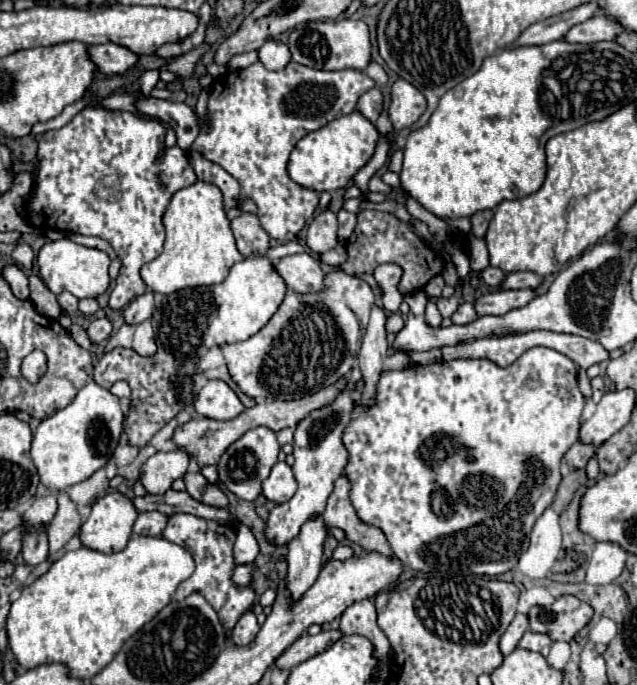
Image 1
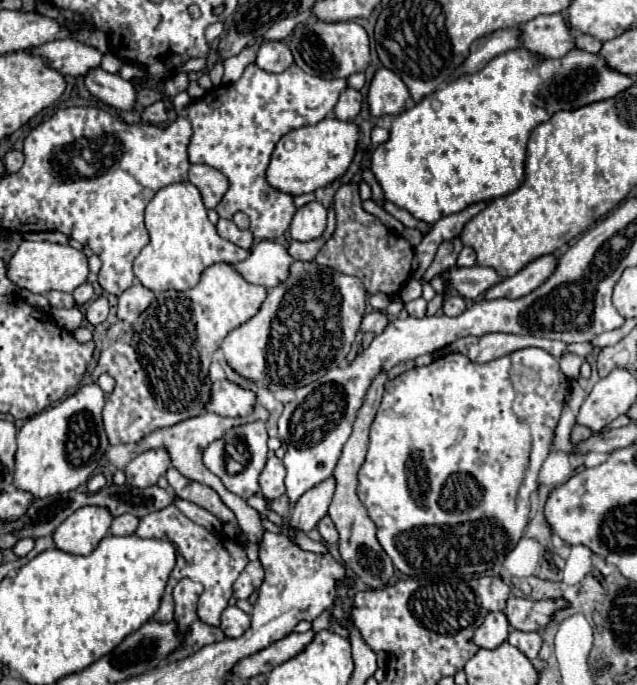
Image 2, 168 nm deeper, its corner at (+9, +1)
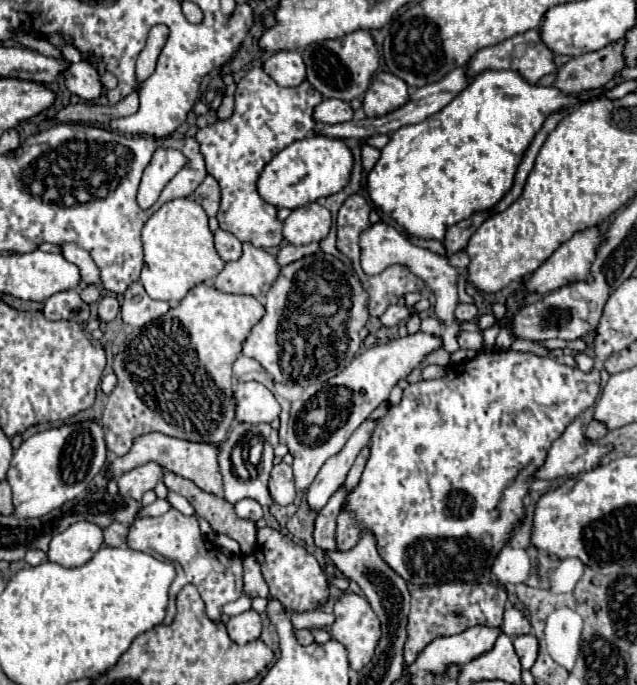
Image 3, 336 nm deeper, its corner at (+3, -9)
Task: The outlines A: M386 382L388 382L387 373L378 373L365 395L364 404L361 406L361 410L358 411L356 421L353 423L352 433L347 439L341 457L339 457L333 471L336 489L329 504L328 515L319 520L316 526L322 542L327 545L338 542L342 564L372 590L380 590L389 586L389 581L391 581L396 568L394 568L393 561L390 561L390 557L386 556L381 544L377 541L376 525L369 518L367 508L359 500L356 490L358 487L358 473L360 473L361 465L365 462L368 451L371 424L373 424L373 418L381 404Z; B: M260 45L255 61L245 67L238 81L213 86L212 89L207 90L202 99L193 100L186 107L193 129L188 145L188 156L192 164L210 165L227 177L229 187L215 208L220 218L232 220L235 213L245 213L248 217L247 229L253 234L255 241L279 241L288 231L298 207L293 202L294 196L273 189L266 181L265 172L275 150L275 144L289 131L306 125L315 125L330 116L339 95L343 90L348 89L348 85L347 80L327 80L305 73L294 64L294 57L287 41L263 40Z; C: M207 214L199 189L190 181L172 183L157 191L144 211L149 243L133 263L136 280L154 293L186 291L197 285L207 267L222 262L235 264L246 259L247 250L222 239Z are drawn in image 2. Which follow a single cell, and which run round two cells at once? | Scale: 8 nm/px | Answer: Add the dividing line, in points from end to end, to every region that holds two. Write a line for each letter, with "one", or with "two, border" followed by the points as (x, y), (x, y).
A: two, border (328, 514), (338, 533), (338, 541)
B: two, border (253, 62), (264, 70), (277, 73), (294, 64)
C: one

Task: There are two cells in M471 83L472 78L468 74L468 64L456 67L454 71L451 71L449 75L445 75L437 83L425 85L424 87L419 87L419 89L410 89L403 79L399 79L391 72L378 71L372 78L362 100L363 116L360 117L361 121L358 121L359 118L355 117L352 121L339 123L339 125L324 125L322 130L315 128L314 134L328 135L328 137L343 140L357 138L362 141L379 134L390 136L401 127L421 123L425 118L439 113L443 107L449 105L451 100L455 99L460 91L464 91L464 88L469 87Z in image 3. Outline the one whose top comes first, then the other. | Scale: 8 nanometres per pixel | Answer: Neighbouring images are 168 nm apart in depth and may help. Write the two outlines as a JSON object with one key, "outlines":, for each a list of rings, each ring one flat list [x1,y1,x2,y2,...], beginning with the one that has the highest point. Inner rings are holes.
{"outlines":[[[465,64,464,66,456,67,454,71,451,71,449,75,445,75,445,77,437,81,437,83,425,85,424,87,419,87,419,89,411,89,410,99,408,99,408,102,404,103,403,107,399,107,399,109,392,113,387,113,387,115,375,118,366,118,361,116,361,121,358,121,359,118,355,117,352,121,339,123,339,125,324,125,322,130,315,128,314,134,328,135,328,137,343,140,357,138,362,141,366,141,366,139,379,134,390,136,390,134,399,130,401,127,421,123,425,118,431,117,431,115,435,115,435,113,439,113,443,107,449,105,451,100,455,99,460,91,464,91,464,88,469,87,471,83,472,78,468,74,468,64]],[[376,72,362,100,362,115,375,118,392,113,410,99,410,87,391,72]]]}

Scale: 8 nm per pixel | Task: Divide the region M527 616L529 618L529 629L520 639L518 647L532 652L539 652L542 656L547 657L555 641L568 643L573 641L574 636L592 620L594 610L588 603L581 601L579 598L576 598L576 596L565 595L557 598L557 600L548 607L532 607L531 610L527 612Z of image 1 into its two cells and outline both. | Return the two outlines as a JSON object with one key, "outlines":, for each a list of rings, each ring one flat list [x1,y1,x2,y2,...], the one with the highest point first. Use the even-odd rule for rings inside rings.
{"outlines":[[[565,595,548,607,532,607,527,616,532,632,546,634,552,641,569,643,589,624,594,610,576,596]],[[528,629,520,639,518,647,539,652,542,656,547,657,553,644,555,644,555,641,552,641,546,634,534,633]]]}

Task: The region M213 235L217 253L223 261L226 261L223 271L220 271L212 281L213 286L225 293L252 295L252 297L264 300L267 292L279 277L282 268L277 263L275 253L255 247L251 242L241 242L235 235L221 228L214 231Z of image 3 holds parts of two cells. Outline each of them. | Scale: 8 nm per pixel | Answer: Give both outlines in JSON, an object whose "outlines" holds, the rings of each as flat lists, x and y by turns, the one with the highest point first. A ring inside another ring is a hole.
{"outlines":[[[219,228,213,233,214,245,223,261,235,261,243,255,242,242,235,235]],[[242,242,242,248,243,255,240,255,240,259,226,262,225,268,215,277,212,284,225,293,252,295,264,300,267,292,279,277,282,266,277,263,273,251,255,247,251,242]]]}

